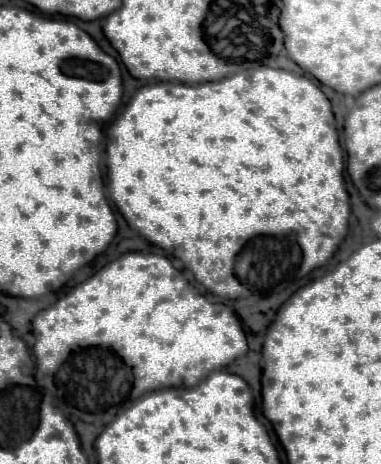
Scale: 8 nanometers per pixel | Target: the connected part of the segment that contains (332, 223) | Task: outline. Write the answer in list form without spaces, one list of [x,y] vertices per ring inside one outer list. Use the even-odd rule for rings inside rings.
[[[271,55],[267,59],[263,59],[261,63],[255,63],[255,65],[247,65],[247,71],[239,71],[235,75],[229,75],[229,77],[223,77],[219,81],[209,81],[209,83],[183,83],[183,81],[156,81],[155,79],[137,79],[129,73],[129,69],[125,67],[125,63],[121,61],[120,56],[120,69],[123,86],[125,87],[125,93],[130,98],[125,111],[121,117],[115,119],[115,123],[107,129],[107,141],[109,145],[106,147],[107,156],[107,175],[109,175],[109,195],[111,195],[111,201],[119,207],[121,215],[127,219],[127,223],[139,231],[141,235],[145,235],[151,243],[159,245],[167,255],[171,257],[177,257],[185,263],[185,267],[195,275],[195,279],[199,283],[203,283],[213,295],[217,295],[219,299],[239,299],[239,297],[247,297],[247,291],[251,295],[273,295],[273,293],[279,293],[283,291],[287,285],[291,285],[293,281],[305,277],[307,273],[311,273],[313,269],[321,267],[337,249],[337,245],[341,243],[341,239],[347,235],[347,223],[351,215],[351,206],[349,203],[349,193],[345,189],[345,179],[343,179],[343,151],[341,151],[341,145],[339,145],[339,135],[337,135],[337,127],[335,127],[335,115],[331,111],[331,103],[329,99],[323,95],[323,91],[319,89],[317,83],[306,76],[300,67],[292,62],[288,57],[285,59],[279,58],[280,56]]]

